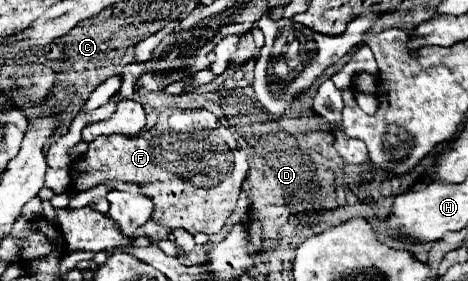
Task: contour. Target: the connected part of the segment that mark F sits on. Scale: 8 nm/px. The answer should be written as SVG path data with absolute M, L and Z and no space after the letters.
M175 108L169 112L167 132L151 128L137 138L123 134L97 136L89 144L87 158L77 158L71 164L71 180L75 192L89 190L109 180L135 182L143 186L145 194L153 200L153 220L167 230L185 228L191 234L215 234L235 210L247 170L247 154L229 138L227 128L221 126L211 112L203 108Z

